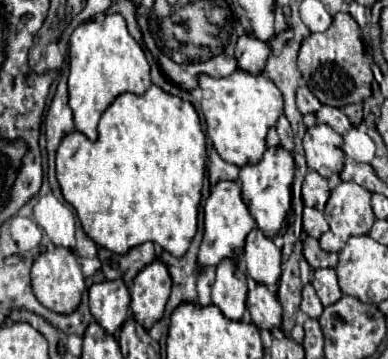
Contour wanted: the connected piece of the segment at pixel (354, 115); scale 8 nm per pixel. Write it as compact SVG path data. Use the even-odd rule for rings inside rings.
M349 104L349 106L345 106L343 108L343 112L347 114L347 118L349 118L349 122L353 124L353 126L359 126L361 124L361 120L363 120L363 104Z

